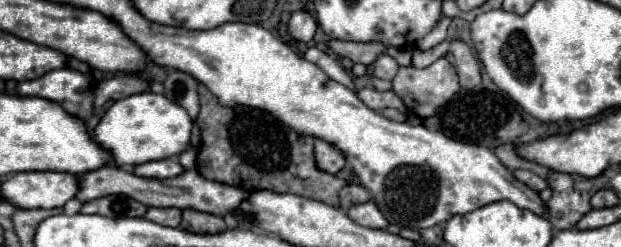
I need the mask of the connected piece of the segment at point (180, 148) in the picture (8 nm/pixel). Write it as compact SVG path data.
M137 93L113 103L105 117L95 127L95 141L113 153L115 165L139 165L177 157L189 149L193 121L181 105L175 105L165 95Z

